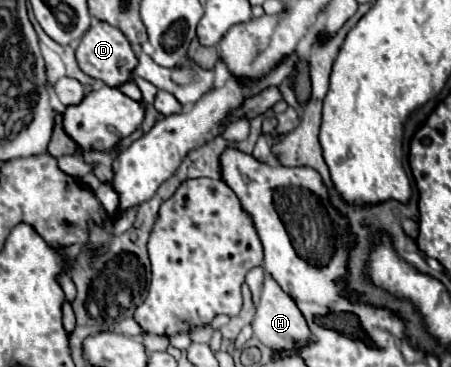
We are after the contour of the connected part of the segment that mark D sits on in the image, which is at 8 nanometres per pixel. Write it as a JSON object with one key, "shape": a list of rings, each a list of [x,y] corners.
{"shape":[[[96,21],[80,39],[80,45],[76,49],[76,59],[80,69],[90,75],[92,79],[98,79],[102,83],[106,83],[108,87],[120,87],[122,83],[130,81],[134,67],[138,65],[138,59],[130,47],[130,41],[126,39],[126,35],[118,29],[112,27],[104,21]]]}

